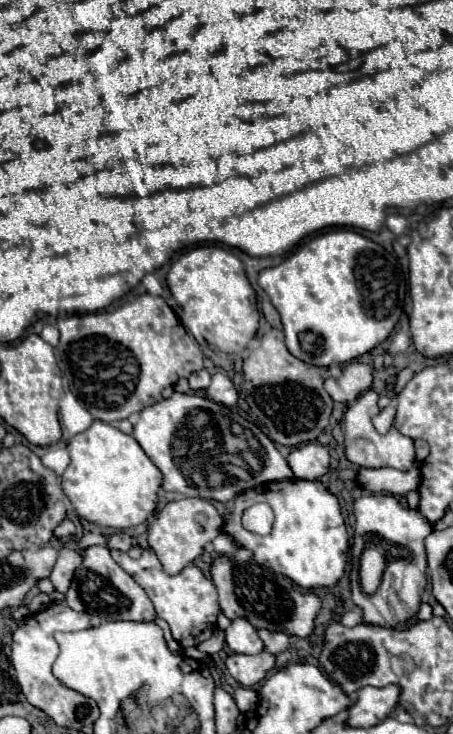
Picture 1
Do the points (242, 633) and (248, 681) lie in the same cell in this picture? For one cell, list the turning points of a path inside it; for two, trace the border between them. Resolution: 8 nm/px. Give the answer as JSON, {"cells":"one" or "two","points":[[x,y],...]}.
{"cells":"two","points":[[230,653],[256,655],[257,653],[261,653],[261,651],[265,650]]}

